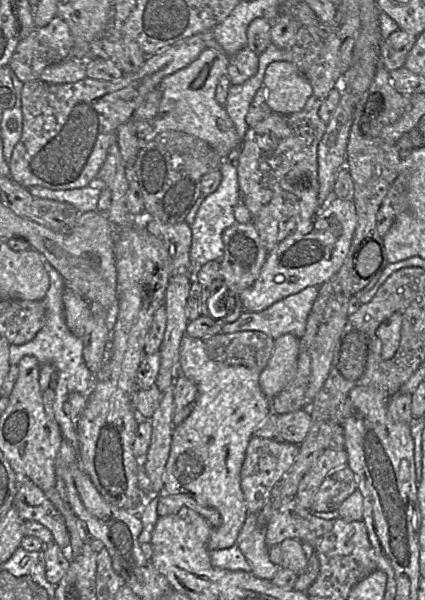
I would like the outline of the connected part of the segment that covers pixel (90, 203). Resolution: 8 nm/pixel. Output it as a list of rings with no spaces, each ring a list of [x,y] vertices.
[[[42,187],[28,188],[29,192],[38,198],[67,202],[76,207],[81,214],[98,209],[101,187],[84,187],[73,190],[50,190]]]

